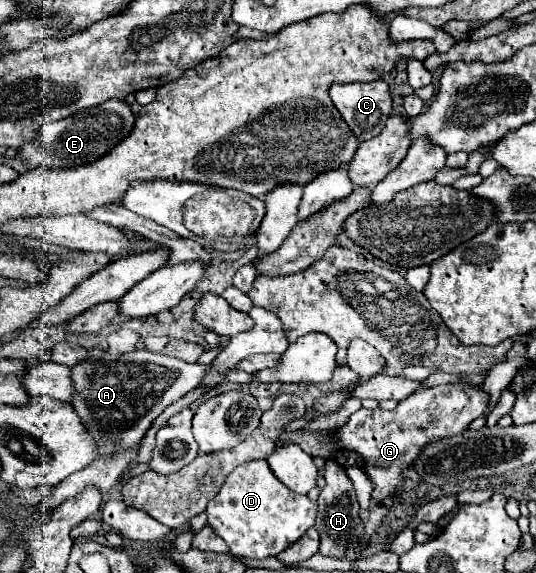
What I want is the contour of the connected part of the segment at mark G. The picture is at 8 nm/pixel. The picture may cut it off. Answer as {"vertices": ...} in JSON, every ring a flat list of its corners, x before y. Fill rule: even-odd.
{"vertices":[[438,385,430,389,416,391,410,395,410,399,404,399,398,403,394,411,382,411,382,409,360,409,356,411,350,421,338,429,338,449,356,451,364,457,366,467,364,471,374,483,372,499,376,503,392,505,396,503,396,489,404,481,400,477,400,471,406,465,412,465,412,461,420,455,420,449,436,439,450,437,462,433,472,419,482,417,488,409,490,395,482,387,470,387,470,385]]}

